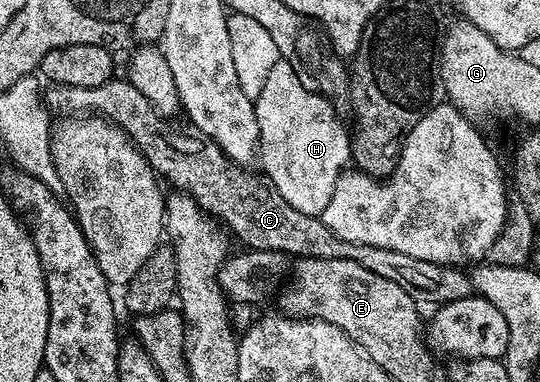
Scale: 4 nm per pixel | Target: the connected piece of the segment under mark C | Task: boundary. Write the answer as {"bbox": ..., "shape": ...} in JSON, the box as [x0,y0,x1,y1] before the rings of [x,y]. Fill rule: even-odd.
{"bbox":[45,77,473,305],"shape":[[[112,77],[108,83],[102,83],[96,87],[61,87],[58,85],[48,86],[45,91],[45,103],[56,116],[59,117],[102,117],[111,120],[135,143],[135,148],[147,158],[147,163],[156,173],[156,176],[168,179],[172,188],[180,189],[197,200],[204,211],[214,215],[230,229],[230,232],[240,239],[244,248],[252,251],[281,251],[288,257],[302,257],[305,259],[348,259],[357,261],[369,269],[369,273],[377,273],[379,277],[389,277],[389,281],[397,281],[409,297],[415,299],[416,304],[435,303],[442,305],[452,303],[458,299],[472,298],[473,288],[470,274],[466,270],[455,265],[434,263],[433,261],[417,261],[417,257],[409,257],[409,253],[397,253],[397,249],[381,249],[377,245],[365,245],[353,241],[343,241],[323,224],[322,218],[306,215],[298,212],[289,205],[285,198],[281,197],[277,186],[270,177],[264,173],[250,175],[250,170],[244,169],[240,164],[233,162],[226,153],[205,133],[201,133],[196,127],[188,126],[187,131],[174,127],[174,122],[168,121],[159,115],[149,105],[145,93],[141,93],[126,78]]]}

